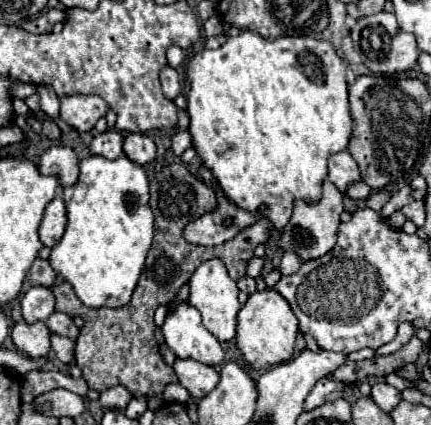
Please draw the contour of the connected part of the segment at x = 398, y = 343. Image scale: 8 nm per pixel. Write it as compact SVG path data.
M405 323L405 325L401 325L401 329L397 331L397 337L391 341L391 343L387 343L387 345L383 345L383 347L379 347L375 353L377 355L391 355L391 353L395 353L395 351L399 351L411 337L415 335L415 329L413 329L413 325L409 325L409 323Z

